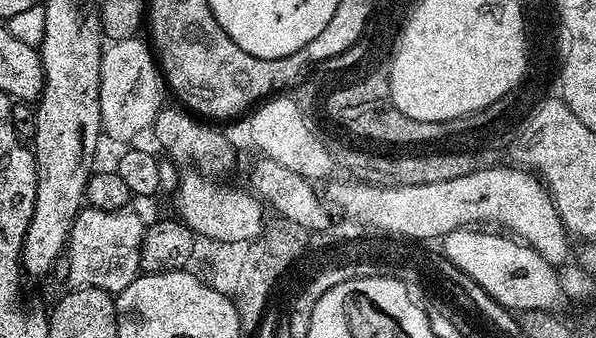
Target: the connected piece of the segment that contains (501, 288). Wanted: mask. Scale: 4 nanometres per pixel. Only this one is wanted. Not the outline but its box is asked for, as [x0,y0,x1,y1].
[444,228,562,312]

